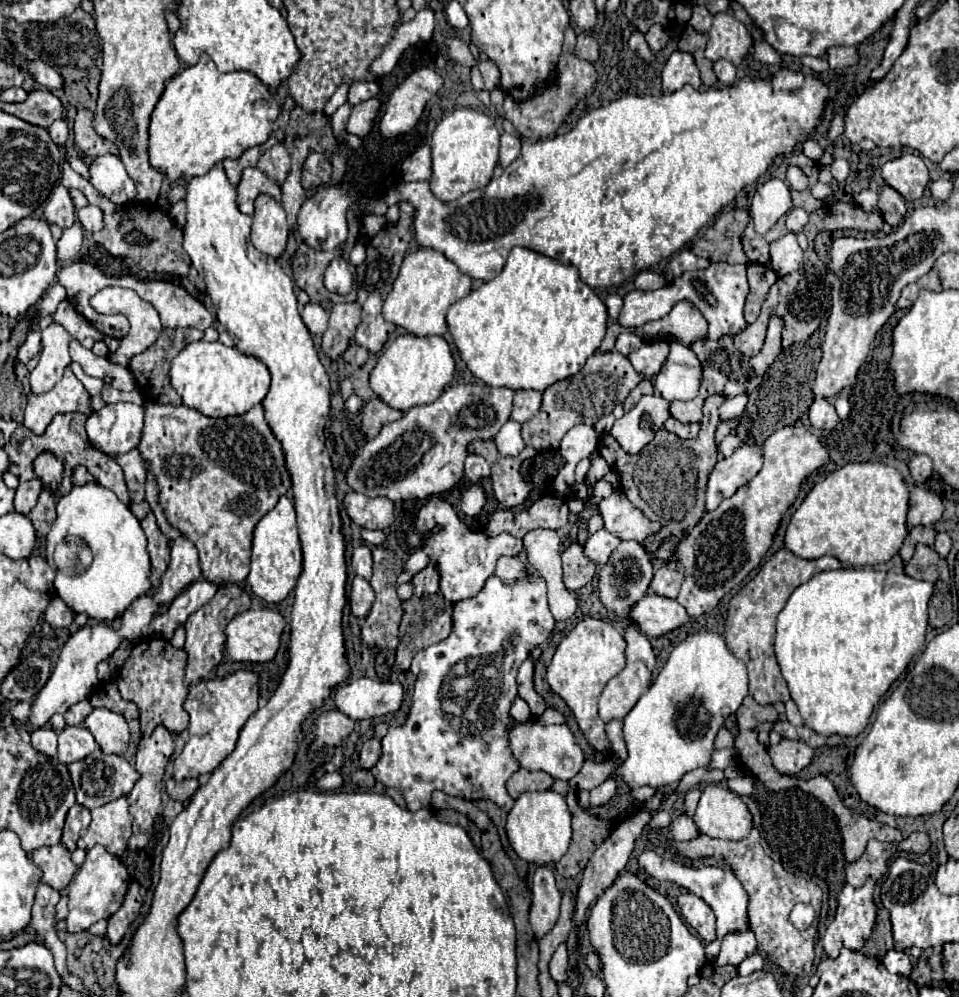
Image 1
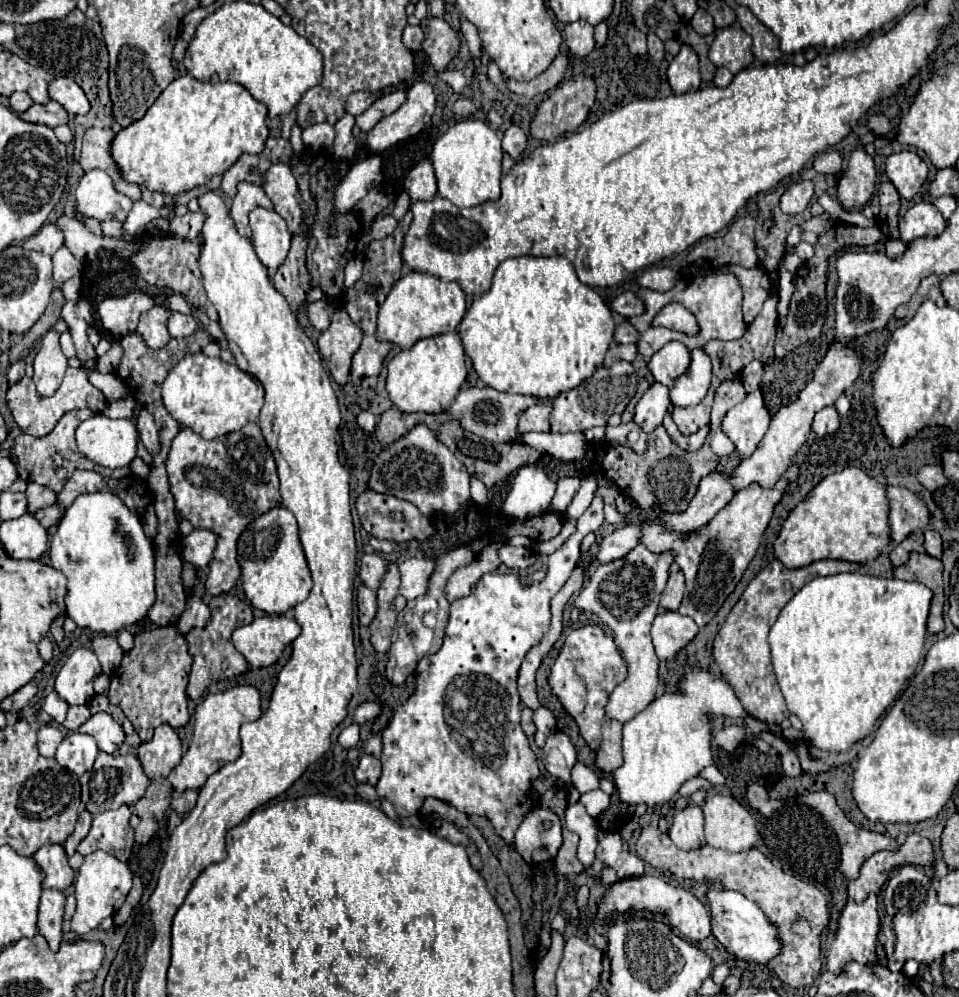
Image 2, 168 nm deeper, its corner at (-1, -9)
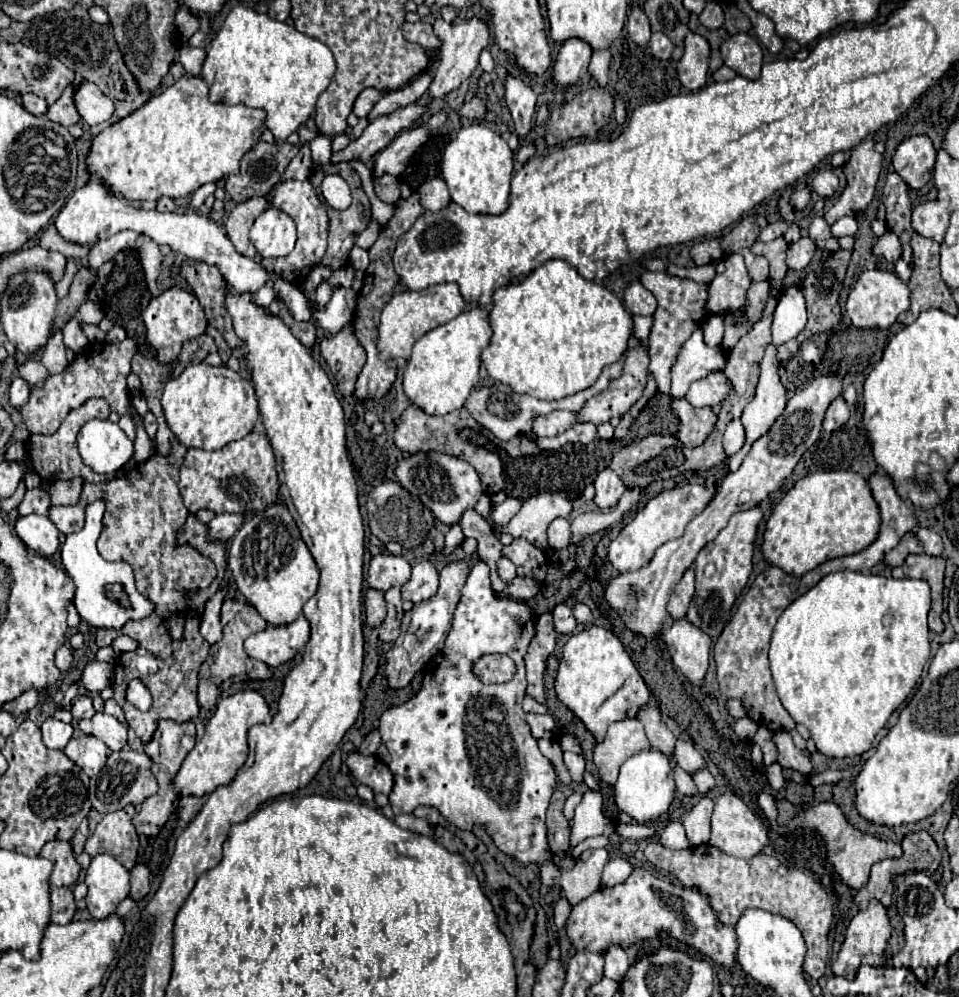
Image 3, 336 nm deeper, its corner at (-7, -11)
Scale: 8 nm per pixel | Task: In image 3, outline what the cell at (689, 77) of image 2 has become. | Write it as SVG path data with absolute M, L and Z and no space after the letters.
M688 33L684 41L684 55L678 61L678 79L680 83L690 89L698 91L708 81L708 55L710 47L704 37L696 33Z

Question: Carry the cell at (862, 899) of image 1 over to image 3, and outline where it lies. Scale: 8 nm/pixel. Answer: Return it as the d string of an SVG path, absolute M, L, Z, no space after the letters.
M872 899L868 909L864 911L858 911L848 929L846 929L846 939L840 947L840 953L836 957L836 961L832 963L832 973L834 975L840 975L848 981L852 981L856 977L856 971L860 965L872 965L872 966L883 966L886 962L885 949L888 939L890 939L890 921L888 921L888 915L886 915L886 907L878 901L878 899Z

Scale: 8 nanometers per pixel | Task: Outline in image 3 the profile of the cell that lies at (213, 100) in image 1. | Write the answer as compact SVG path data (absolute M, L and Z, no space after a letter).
M184 75L172 87L164 89L160 95L154 95L142 109L134 111L92 139L92 149L86 159L88 171L96 173L112 193L126 199L156 201L160 197L188 197L206 183L218 183L222 177L238 173L238 161L254 147L254 143L260 141L264 121L266 111L262 109L226 105L222 101L210 103L206 81Z

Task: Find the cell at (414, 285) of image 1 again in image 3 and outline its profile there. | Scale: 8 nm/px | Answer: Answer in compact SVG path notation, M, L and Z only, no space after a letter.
M440 283L440 285L430 285L422 291L402 291L398 295L394 295L386 307L382 309L382 317L380 317L380 325L378 325L378 351L382 359L410 359L410 351L412 345L426 335L428 331L432 331L434 327L440 327L444 323L448 323L450 319L458 317L460 313L466 311L466 301L460 295L460 289L456 283Z

